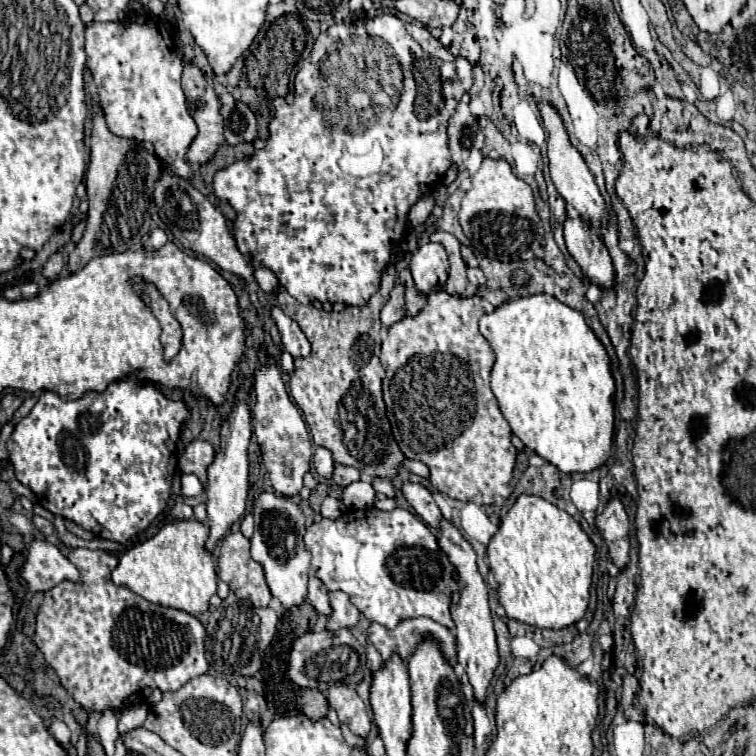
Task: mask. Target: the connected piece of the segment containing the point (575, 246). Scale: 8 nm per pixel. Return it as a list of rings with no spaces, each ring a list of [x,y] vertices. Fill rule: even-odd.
[[[568,217],[564,221],[564,237],[570,255],[582,267],[582,273],[588,281],[602,289],[616,285],[614,281],[616,273],[608,249],[600,241],[600,235],[596,231],[590,231],[588,223],[582,223],[580,217],[578,219]]]

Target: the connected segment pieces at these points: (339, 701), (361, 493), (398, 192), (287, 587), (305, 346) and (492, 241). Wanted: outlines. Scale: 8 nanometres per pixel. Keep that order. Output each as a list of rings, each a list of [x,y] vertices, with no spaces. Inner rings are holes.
[[[330,687],[328,703],[332,709],[336,709],[340,723],[346,723],[354,735],[358,735],[358,737],[368,735],[372,721],[370,721],[364,701],[358,697],[358,693],[354,689]]]
[[[356,481],[344,487],[342,501],[348,509],[370,509],[374,505],[374,489],[368,481]]]
[[[384,14],[373,19],[356,21],[352,25],[335,24],[326,33],[320,33],[320,37],[316,39],[309,56],[304,59],[295,76],[294,103],[288,105],[284,99],[278,99],[278,97],[274,99],[276,113],[274,113],[274,119],[270,121],[270,139],[266,141],[266,147],[256,151],[250,159],[234,161],[232,165],[228,165],[224,169],[218,169],[214,173],[214,195],[218,199],[228,201],[236,211],[234,237],[236,237],[238,247],[242,247],[242,251],[250,251],[254,269],[258,269],[258,267],[270,269],[278,277],[278,281],[288,289],[288,293],[300,303],[330,301],[330,303],[344,303],[344,305],[366,305],[368,299],[372,297],[372,293],[378,291],[378,287],[380,287],[382,271],[386,269],[386,265],[390,261],[392,239],[398,236],[400,239],[404,237],[408,209],[412,207],[412,203],[416,203],[422,197],[422,193],[428,193],[430,185],[434,185],[438,181],[438,175],[444,175],[446,169],[452,165],[450,151],[448,151],[446,127],[448,127],[448,119],[454,115],[454,109],[456,109],[458,101],[472,87],[472,79],[474,79],[472,65],[470,65],[468,59],[454,57],[452,53],[448,53],[448,49],[444,49],[442,43],[438,43],[434,37],[430,37],[428,29],[422,27],[422,25],[416,25],[416,23],[412,25],[412,23],[404,23],[399,18],[394,19],[396,21],[394,23],[396,33],[392,33],[392,29],[388,29],[388,27],[392,27],[392,23],[390,23],[392,17],[394,15]],[[382,27],[384,27],[384,31],[388,31],[388,39],[396,37],[394,45],[386,47],[386,39],[378,39],[378,33],[374,33],[374,31],[382,29]],[[416,97],[418,97],[418,109],[420,109],[422,103],[432,103],[432,105],[440,105],[442,111],[438,111],[438,115],[430,115],[430,119],[422,119],[422,115],[418,115],[418,109],[414,105]],[[398,217],[400,217],[400,234],[397,236],[397,234],[394,234],[394,229],[396,229]]]
[[[260,493],[254,503],[254,523],[256,531],[252,541],[252,555],[258,563],[262,563],[266,571],[266,581],[272,597],[280,601],[280,611],[288,613],[294,607],[300,607],[306,601],[306,585],[308,585],[308,569],[310,555],[306,555],[304,547],[304,513],[292,499],[282,499],[274,493]]]
[[[280,307],[272,309],[272,319],[276,321],[276,325],[280,329],[280,337],[282,337],[284,349],[288,353],[292,353],[292,357],[310,355],[310,343],[308,343],[306,335],[302,333],[302,329],[298,327],[296,321],[292,321],[290,317],[286,317]]]
[[[504,159],[482,161],[482,167],[472,175],[472,189],[462,197],[460,225],[464,235],[472,241],[472,247],[498,261],[526,261],[536,257],[536,249],[544,239],[542,219],[536,211],[532,187],[512,173],[512,167]]]

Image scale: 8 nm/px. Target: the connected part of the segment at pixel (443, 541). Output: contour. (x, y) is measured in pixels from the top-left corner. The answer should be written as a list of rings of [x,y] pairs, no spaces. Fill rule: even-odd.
[[[442,519],[440,531],[438,531],[438,543],[440,547],[450,555],[450,561],[456,567],[458,581],[462,583],[462,591],[454,593],[452,597],[452,619],[456,623],[456,641],[458,641],[458,661],[464,667],[464,671],[470,677],[470,685],[474,687],[474,699],[484,705],[488,685],[494,677],[494,671],[498,667],[498,647],[496,647],[496,633],[494,633],[494,621],[488,605],[488,589],[478,573],[476,567],[476,553],[472,545],[460,535],[460,531],[446,519]]]

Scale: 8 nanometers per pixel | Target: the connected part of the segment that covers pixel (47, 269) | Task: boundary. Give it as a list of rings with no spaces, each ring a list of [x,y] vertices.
[[[54,253],[54,255],[48,259],[48,263],[44,265],[42,275],[44,275],[46,279],[54,281],[54,279],[58,279],[58,275],[60,275],[62,267],[64,267],[64,259],[62,259],[62,255],[60,255],[60,253]]]

